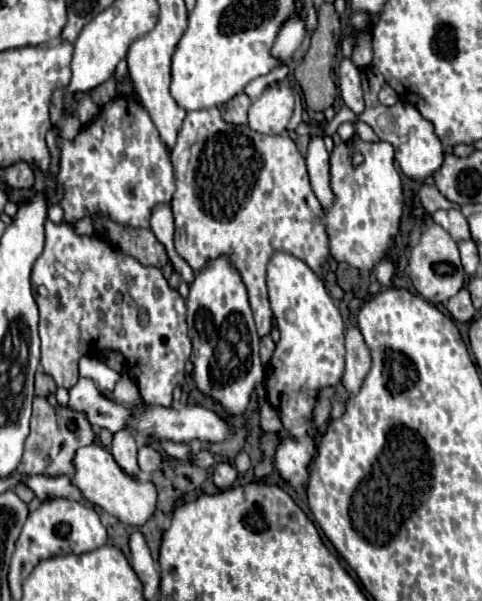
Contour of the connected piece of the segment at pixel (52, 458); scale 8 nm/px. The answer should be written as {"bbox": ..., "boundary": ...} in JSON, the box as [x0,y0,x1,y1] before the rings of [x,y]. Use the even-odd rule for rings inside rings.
{"bbox":[18,397,96,475],"boundary":[[[34,397],[30,435],[24,443],[24,455],[18,465],[18,473],[26,475],[74,475],[74,455],[80,447],[92,445],[96,439],[94,427],[90,425],[86,413],[76,411],[68,405],[50,405],[46,397]]]}

